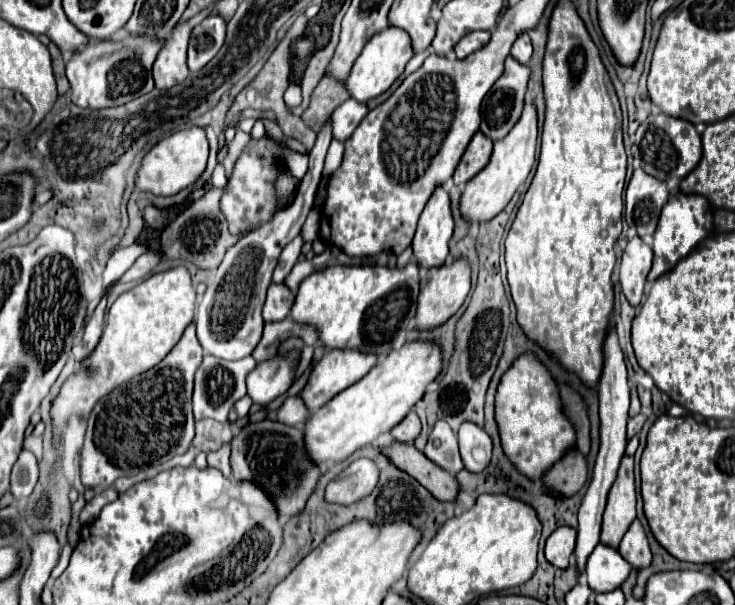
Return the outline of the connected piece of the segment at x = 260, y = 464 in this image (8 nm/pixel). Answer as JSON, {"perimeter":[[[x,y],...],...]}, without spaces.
{"perimeter":[[[272,420],[244,426],[232,440],[230,462],[234,480],[256,482],[264,492],[270,494],[280,518],[300,514],[308,498],[312,496],[320,476],[326,472],[326,466],[320,466],[310,460],[304,444],[304,430]]]}

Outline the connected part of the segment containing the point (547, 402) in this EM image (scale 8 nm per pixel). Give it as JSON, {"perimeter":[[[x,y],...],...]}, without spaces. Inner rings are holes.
{"perimeter":[[[522,354],[510,370],[502,376],[496,392],[496,422],[504,452],[512,464],[532,480],[540,476],[570,448],[576,446],[576,432],[568,418],[562,414],[556,382],[534,354]]]}

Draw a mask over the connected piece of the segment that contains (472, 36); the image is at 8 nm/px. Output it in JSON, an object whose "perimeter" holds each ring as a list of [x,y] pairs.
{"perimeter":[[[468,32],[466,36],[462,36],[458,40],[458,44],[454,46],[454,52],[456,52],[456,58],[466,58],[470,56],[472,52],[480,50],[482,46],[486,46],[490,40],[490,32]]]}

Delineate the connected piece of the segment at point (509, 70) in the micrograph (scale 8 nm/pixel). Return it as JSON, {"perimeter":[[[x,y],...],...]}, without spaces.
{"perimeter":[[[508,56],[504,74],[496,80],[496,84],[482,102],[480,130],[488,138],[492,140],[504,138],[508,130],[512,130],[512,126],[516,124],[516,118],[520,118],[528,76],[530,76],[528,66],[522,66],[520,62]]]}

